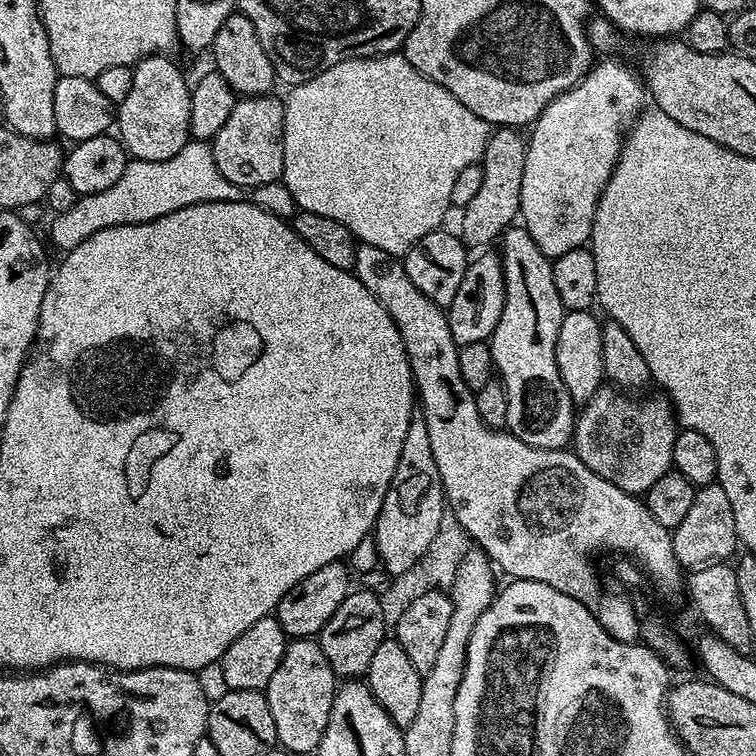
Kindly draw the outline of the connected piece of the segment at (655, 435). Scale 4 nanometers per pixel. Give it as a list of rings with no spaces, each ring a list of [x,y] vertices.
[[[602,386],[589,400],[583,401],[582,407],[579,409],[576,417],[576,426],[574,429],[574,451],[577,458],[582,462],[586,462],[586,466],[590,466],[590,470],[594,470],[594,474],[606,478],[606,482],[614,482],[614,486],[618,486],[618,490],[626,490],[632,496],[640,496],[641,494],[648,493],[654,482],[658,481],[658,478],[662,478],[667,472],[673,471],[674,438],[678,431],[678,421],[675,412],[672,410],[671,400],[660,394],[650,397],[649,400],[640,399],[644,398],[637,398],[632,394],[625,394],[615,386]]]

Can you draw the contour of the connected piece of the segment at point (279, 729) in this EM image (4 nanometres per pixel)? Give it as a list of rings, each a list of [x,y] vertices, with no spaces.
[[[296,638],[288,643],[282,662],[278,662],[278,670],[274,670],[274,678],[270,678],[266,689],[279,747],[289,753],[315,753],[322,742],[322,734],[326,734],[326,722],[330,722],[330,706],[334,706],[337,687],[336,672],[330,662],[326,662],[326,654],[322,654],[315,639]]]

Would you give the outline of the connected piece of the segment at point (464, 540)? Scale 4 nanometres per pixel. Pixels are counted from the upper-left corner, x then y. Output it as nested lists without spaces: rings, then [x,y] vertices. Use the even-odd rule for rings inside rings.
[[[447,504],[443,508],[441,525],[435,535],[430,549],[403,575],[395,577],[383,594],[379,595],[385,625],[394,628],[401,618],[406,606],[422,594],[451,587],[456,578],[457,568],[462,558],[470,550],[470,539],[465,529],[454,516],[454,510]]]

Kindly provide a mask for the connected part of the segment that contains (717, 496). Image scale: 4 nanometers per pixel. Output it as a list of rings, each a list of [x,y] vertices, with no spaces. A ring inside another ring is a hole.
[[[719,482],[706,484],[695,489],[693,502],[686,518],[671,529],[674,558],[678,558],[681,569],[695,570],[711,564],[731,561],[737,555],[738,541],[734,526],[734,509],[730,506],[730,497],[722,490]]]

